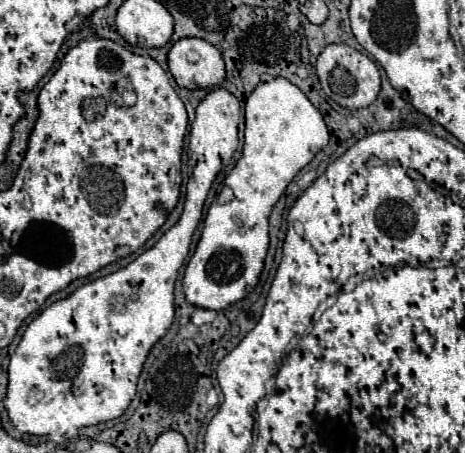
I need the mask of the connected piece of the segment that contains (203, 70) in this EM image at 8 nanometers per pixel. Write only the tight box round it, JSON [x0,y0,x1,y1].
[167,39,225,89]

